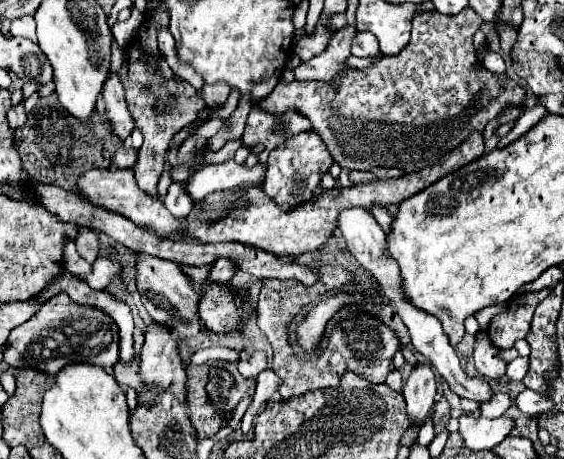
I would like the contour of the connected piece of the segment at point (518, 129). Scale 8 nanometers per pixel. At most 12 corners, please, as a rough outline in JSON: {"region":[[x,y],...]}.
{"region":[[543,105],[523,109],[513,129],[499,139],[507,147],[531,131],[547,113]]}

